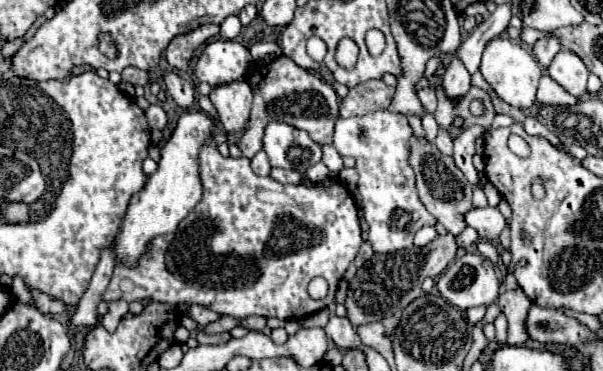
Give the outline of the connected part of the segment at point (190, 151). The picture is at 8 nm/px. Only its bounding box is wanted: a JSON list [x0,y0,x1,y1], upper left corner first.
[115,109,215,265]

